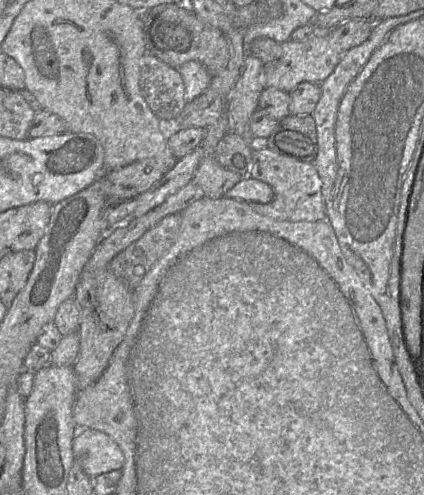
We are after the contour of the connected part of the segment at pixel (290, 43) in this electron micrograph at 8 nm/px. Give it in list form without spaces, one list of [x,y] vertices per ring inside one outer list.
[[[316,31],[313,36],[303,41],[287,40],[280,44],[280,57],[263,66],[264,86],[290,92],[302,82],[320,84],[334,70],[342,53],[332,47],[332,38],[328,32]]]

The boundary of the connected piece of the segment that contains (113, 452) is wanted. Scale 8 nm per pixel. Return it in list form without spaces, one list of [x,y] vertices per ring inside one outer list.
[[[88,427],[74,430],[73,453],[90,477],[122,469],[124,465],[119,445],[108,434]]]

